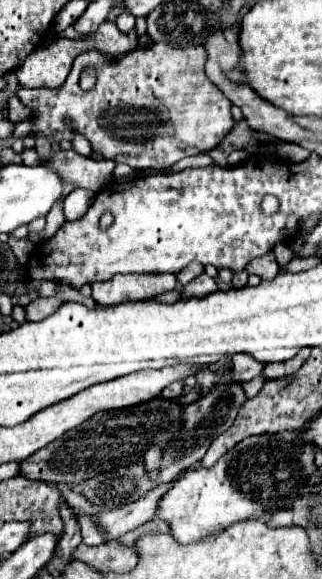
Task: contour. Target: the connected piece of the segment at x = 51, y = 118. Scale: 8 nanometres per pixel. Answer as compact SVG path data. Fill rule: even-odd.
M165 42L153 44L149 50L137 48L137 50L129 52L129 54L125 54L125 56L119 58L119 60L109 60L103 52L89 50L89 52L83 52L83 54L79 54L79 56L75 58L73 68L71 68L71 74L69 74L69 78L65 80L65 84L63 84L61 88L55 88L55 90L51 90L51 88L39 88L39 90L21 88L17 96L19 96L19 100L21 100L25 106L29 106L31 112L33 112L33 122L35 122L35 130L31 132L33 136L49 136L53 142L59 142L59 140L69 140L69 132L75 130L75 132L83 134L83 136L91 142L93 152L101 152L105 158L113 158L115 162L123 162L123 164L131 166L133 170L149 170L149 168L159 170L159 168L169 168L169 166L173 166L173 164L179 162L181 158L199 156L199 154L207 154L207 152L215 150L215 148L219 146L219 142L221 142L221 140L233 130L233 126L235 126L235 120L233 120L233 116L231 116L231 112L229 112L229 100L227 100L227 98L209 82L209 78L205 76L205 62L207 62L207 52L205 52L203 46L193 46L193 48L183 48L183 50L179 50L179 48L165 46ZM85 68L93 68L93 70L97 72L95 88L91 88L91 90L87 90L87 92L79 88L79 76L81 76L81 72L83 72Z

